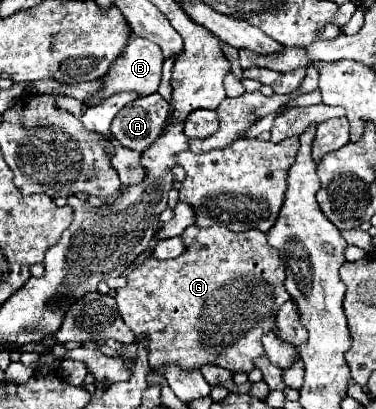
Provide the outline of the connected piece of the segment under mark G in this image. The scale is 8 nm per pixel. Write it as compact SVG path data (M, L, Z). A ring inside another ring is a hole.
M187 227L181 235L183 243L185 243L185 251L177 257L177 259L169 259L169 261L143 261L139 267L135 267L129 275L127 275L127 285L123 289L117 289L115 293L115 301L117 301L117 309L125 321L125 325L135 333L135 341L141 343L145 341L149 347L149 367L153 371L161 371L161 367L165 367L165 363L177 363L183 371L195 371L201 369L203 365L211 363L211 365L219 365L231 373L249 373L255 369L255 359L259 359L263 355L263 345L261 345L261 337L269 331L275 329L275 319L277 319L277 311L279 307L289 299L283 281L285 281L285 265L279 259L279 253L269 247L265 233L257 231L257 229L249 229L243 233L233 233L227 227Z

